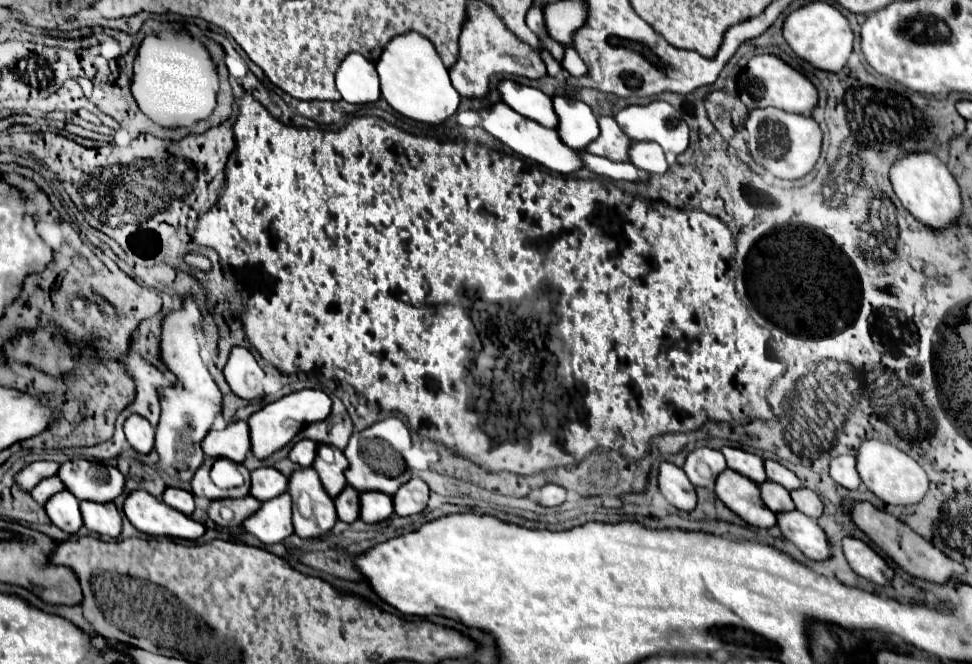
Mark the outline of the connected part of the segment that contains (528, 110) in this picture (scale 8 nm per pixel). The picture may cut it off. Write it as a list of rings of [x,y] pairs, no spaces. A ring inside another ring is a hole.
[[[501,80],[499,92],[503,102],[509,104],[515,112],[529,116],[531,120],[537,120],[541,126],[547,126],[547,128],[557,126],[559,118],[553,108],[553,100],[545,92],[531,86],[521,86],[511,80]]]

